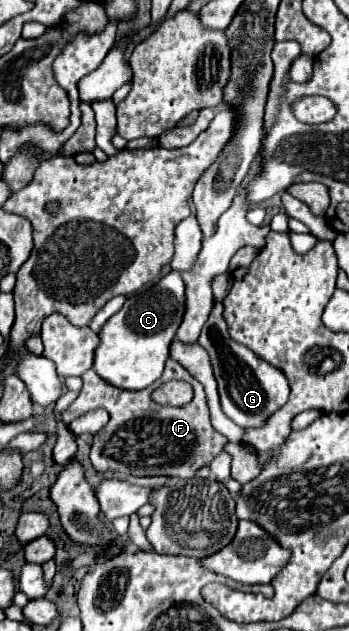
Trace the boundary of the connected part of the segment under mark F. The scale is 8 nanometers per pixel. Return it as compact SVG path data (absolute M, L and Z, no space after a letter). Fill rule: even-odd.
M168 359L162 379L158 379L154 385L142 391L128 391L114 387L108 381L104 381L94 369L88 369L81 378L84 379L84 387L81 388L80 397L62 411L60 419L68 423L74 421L80 413L86 413L96 407L102 407L110 413L110 445L100 445L104 443L100 439L100 433L93 436L89 457L96 471L112 471L112 473L136 475L136 477L166 475L166 477L192 479L196 471L200 467L210 465L210 461L218 453L222 453L224 445L228 443L228 439L222 433L218 433L210 423L210 413L202 383L198 383L174 359ZM173 379L188 381L192 385L194 399L190 403L182 407L170 407L170 405L160 405L152 399L154 389Z

